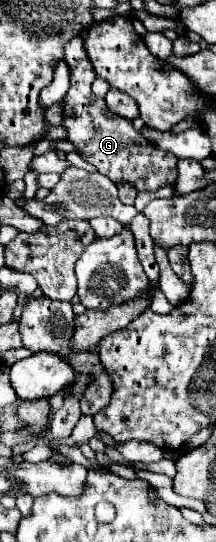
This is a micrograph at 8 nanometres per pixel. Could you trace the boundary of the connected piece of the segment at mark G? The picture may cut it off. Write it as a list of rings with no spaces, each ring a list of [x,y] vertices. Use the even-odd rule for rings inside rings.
[[[77,35],[73,41],[65,45],[65,61],[71,69],[71,89],[67,93],[65,101],[65,119],[63,125],[67,127],[69,141],[77,145],[81,157],[95,165],[101,175],[107,175],[113,183],[125,181],[131,183],[137,191],[155,191],[163,185],[173,185],[177,179],[177,157],[173,153],[157,149],[153,143],[149,143],[129,119],[111,115],[105,99],[99,99],[91,91],[91,83],[95,81],[97,73],[85,57],[83,37]]]

